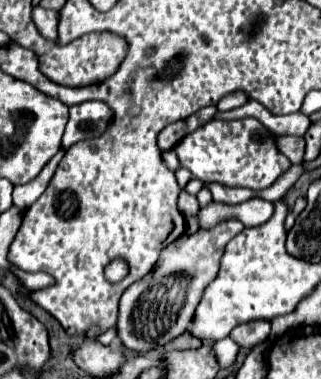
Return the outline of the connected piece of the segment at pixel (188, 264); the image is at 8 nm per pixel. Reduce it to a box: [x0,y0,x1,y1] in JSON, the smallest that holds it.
[117,220,245,352]

